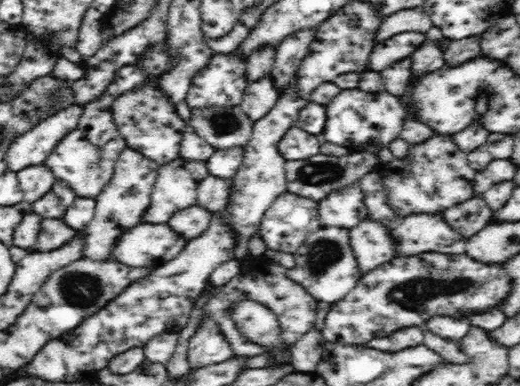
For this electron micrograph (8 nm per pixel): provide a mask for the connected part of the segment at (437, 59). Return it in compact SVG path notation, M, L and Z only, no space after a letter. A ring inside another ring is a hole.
M433 26L427 32L427 38L429 38L429 42L423 44L419 50L415 50L411 54L411 60L413 60L413 64L411 64L411 72L413 72L411 82L419 82L419 78L423 74L435 72L435 70L443 68L443 64L445 64L443 62L443 50L437 46L437 42L443 38L441 30L437 26Z

